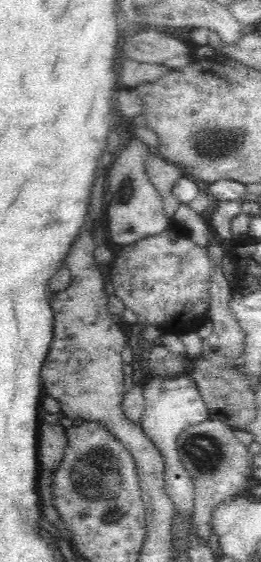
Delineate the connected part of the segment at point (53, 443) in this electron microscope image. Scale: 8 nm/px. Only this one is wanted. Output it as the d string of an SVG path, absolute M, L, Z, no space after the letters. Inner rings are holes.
M40 422L38 428L38 456L40 466L48 470L56 470L64 460L64 448L68 446L66 428L62 424L46 424Z

